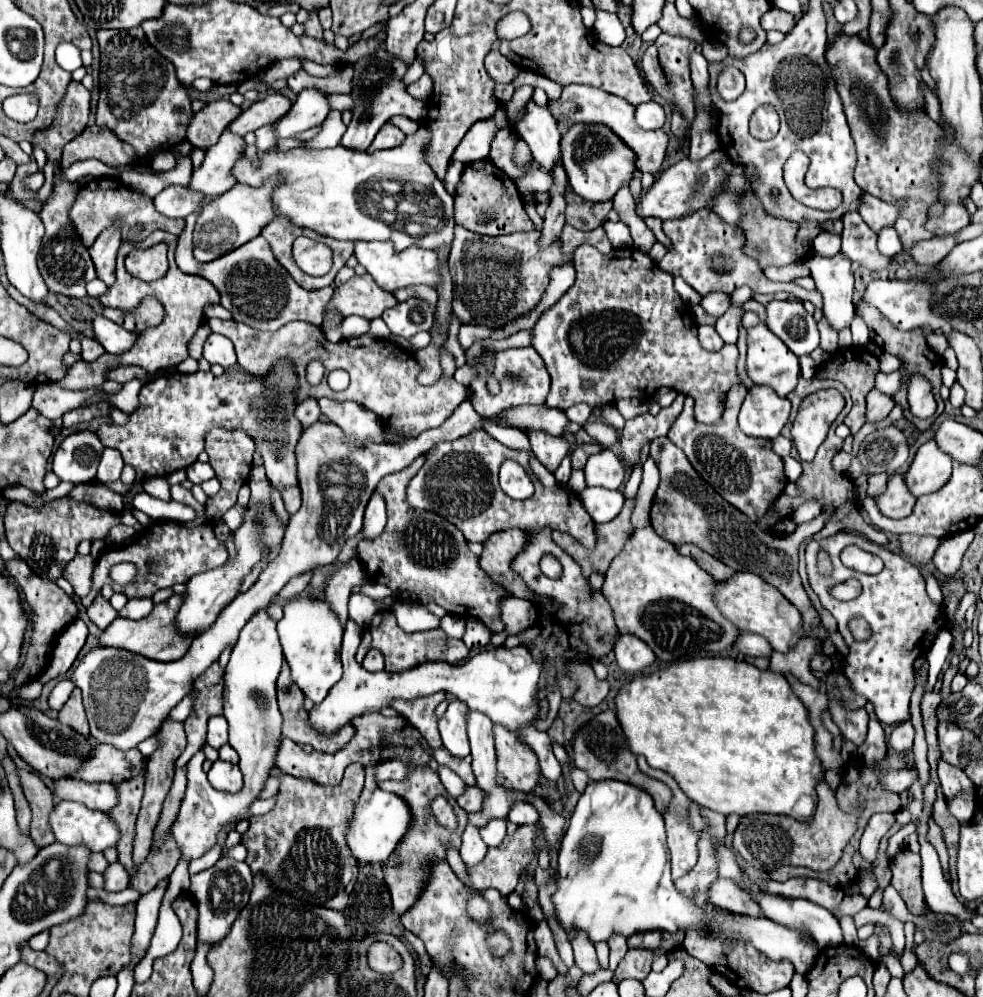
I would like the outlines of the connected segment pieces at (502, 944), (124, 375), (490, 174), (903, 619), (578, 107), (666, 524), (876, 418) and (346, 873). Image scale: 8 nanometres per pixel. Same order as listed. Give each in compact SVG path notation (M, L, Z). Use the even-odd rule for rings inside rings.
M494 930L493 932L488 933L486 943L488 944L493 956L496 956L496 958L506 956L511 949L511 942L508 936L499 930Z
M120 366L120 368L114 368L106 374L108 380L116 380L120 384L126 384L130 382L132 378L146 378L146 370L140 368L140 366Z
M478 160L478 162L466 164L462 174L460 194L454 198L454 218L456 218L456 224L488 236L526 232L534 228L532 220L524 210L524 202L516 184L490 160Z
M838 532L820 542L810 540L806 546L806 570L808 570L808 580L810 580L812 590L818 594L822 606L836 618L838 632L842 634L848 646L848 654L844 656L842 674L848 678L852 692L862 694L868 702L874 704L874 710L880 722L898 724L898 722L908 720L910 718L910 694L914 688L914 662L918 656L924 656L932 648L938 632L946 624L942 606L932 602L930 596L926 594L926 586L924 586L924 578L920 570L914 564L910 564L906 558L902 558L900 554L894 554L870 542L868 538L860 534L852 534L852 532ZM850 544L856 544L858 548L866 552L878 554L884 560L884 570L876 576L868 576L868 574L846 568L840 562L840 552ZM818 548L824 548L828 554L832 554L832 564L834 564L832 578L822 578L816 572ZM850 578L860 580L862 594L856 600L848 600L848 602L836 600L830 594L830 588ZM854 616L860 616L868 622L870 632L872 632L868 640L856 640L852 636L848 622Z
M570 84L562 88L562 96L558 100L548 100L548 108L552 112L552 116L556 118L556 122L564 122L566 128L574 126L574 124L604 124L608 126L612 132L618 134L618 138L630 146L636 154L636 168L640 172L650 172L650 174L658 174L664 154L666 154L666 146L668 146L668 136L664 130L642 130L636 126L634 122L634 106L628 104L624 98L612 96L600 88L592 88L592 86L580 86L580 84Z
M666 436L652 440L650 456L656 460L656 466L660 470L660 486L656 490L650 510L650 524L656 530L656 534L674 546L696 544L698 548L712 554L736 572L758 574L768 584L778 588L800 610L804 626L806 630L810 630L810 626L818 622L820 616L812 608L798 576L798 544L824 528L832 514L832 508L822 510L822 514L812 522L798 524L798 528L790 536L766 534L756 526L756 522L748 520L748 516L730 506L720 494L716 494L714 488L710 488L692 468L686 454Z
M876 388L868 392L866 404L868 404L868 412L866 412L868 422L880 422L880 420L884 420L890 414L890 410L894 408L894 400L890 396L882 394Z
M350 764L346 768L344 780L338 786L322 786L312 780L300 780L290 774L284 774L278 768L272 768L270 776L280 780L276 806L264 816L250 818L250 828L242 834L242 844L248 850L246 864L250 864L252 874L258 874L258 872L264 874L272 882L272 886L280 892L288 890L290 896L304 898L304 902L310 902L316 906L320 904L330 910L344 910L358 876L358 866L346 846L344 830L354 810L354 802L360 798L360 792L364 786L364 766Z

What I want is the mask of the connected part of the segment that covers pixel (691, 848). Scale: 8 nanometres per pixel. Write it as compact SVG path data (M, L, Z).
M644 758L640 770L646 776L664 782L672 790L672 802L664 812L664 822L668 834L668 850L672 856L672 878L680 878L686 872L690 872L698 860L700 834L690 824L690 800L666 772L650 768Z

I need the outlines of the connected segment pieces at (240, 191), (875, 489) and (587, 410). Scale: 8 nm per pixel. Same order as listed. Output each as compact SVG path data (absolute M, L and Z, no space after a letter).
M272 180L266 182L262 188L236 184L224 196L218 196L204 204L194 228L194 256L200 262L210 262L256 238L260 230L274 218L274 208L270 202L272 190Z
M886 474L868 476L868 494L870 494L870 496L882 494L882 492L886 490L886 480L888 480L888 476L886 476Z
M576 404L576 406L572 406L572 408L566 410L566 416L572 418L572 422L578 422L578 424L584 426L584 424L588 422L588 418L592 416L592 410L594 410L594 406L588 406L588 404Z

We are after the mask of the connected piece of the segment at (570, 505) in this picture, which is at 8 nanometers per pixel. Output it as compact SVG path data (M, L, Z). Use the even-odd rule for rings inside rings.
M482 428L472 430L466 436L460 436L450 442L438 442L432 450L428 450L426 462L420 472L410 480L406 490L406 500L414 510L428 510L440 514L448 522L454 522L458 530L464 534L468 542L484 542L492 532L522 528L528 532L542 530L544 526L552 526L552 530L568 532L586 548L596 544L594 522L580 502L578 494L574 494L568 486L546 488L530 468L530 452L512 450L500 444L496 438L488 436ZM512 458L518 460L530 474L534 482L534 496L528 500L514 500L506 496L498 484L498 468L502 460Z

